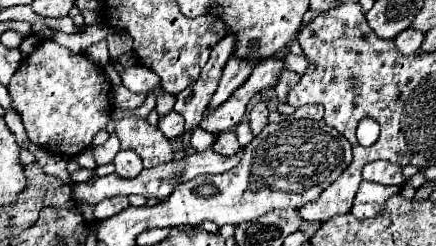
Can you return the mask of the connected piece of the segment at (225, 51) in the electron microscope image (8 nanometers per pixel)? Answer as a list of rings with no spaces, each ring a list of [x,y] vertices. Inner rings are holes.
[[[227,33],[217,45],[215,49],[211,51],[211,57],[207,61],[207,65],[203,67],[199,79],[183,89],[179,95],[177,95],[177,101],[175,101],[175,107],[173,111],[181,113],[185,117],[185,133],[183,133],[183,145],[187,149],[183,149],[183,155],[189,155],[189,143],[191,143],[191,131],[199,127],[201,123],[201,117],[203,117],[203,111],[213,95],[213,91],[217,89],[217,83],[221,79],[221,71],[227,63],[227,59],[231,57],[233,53],[233,35]]]

